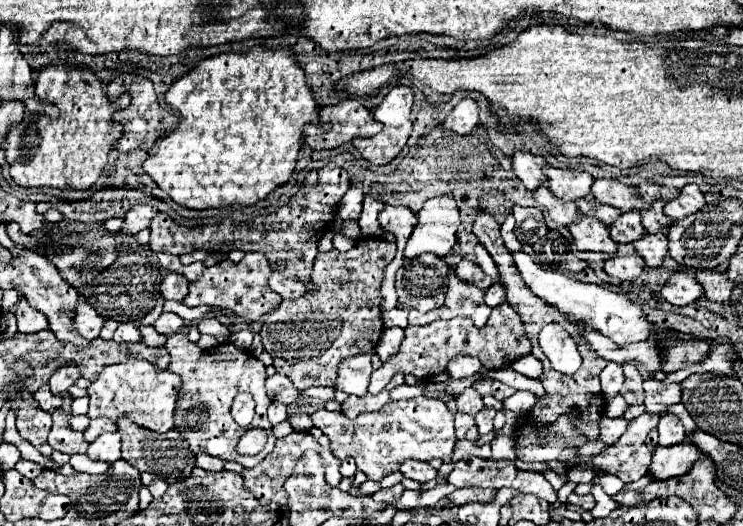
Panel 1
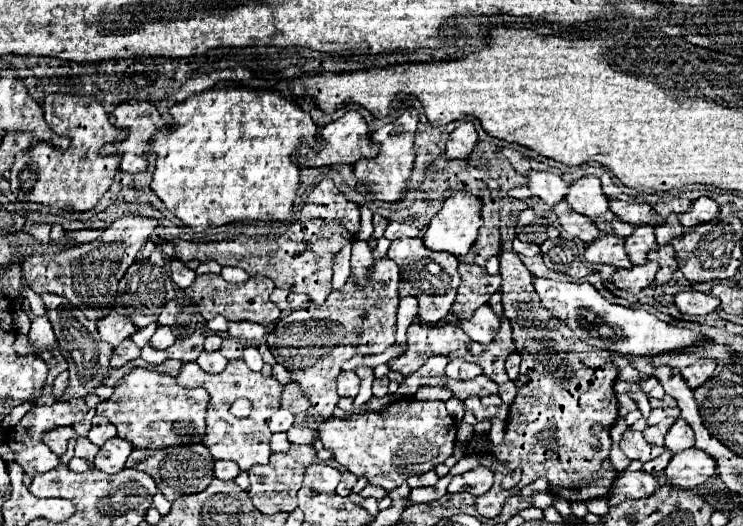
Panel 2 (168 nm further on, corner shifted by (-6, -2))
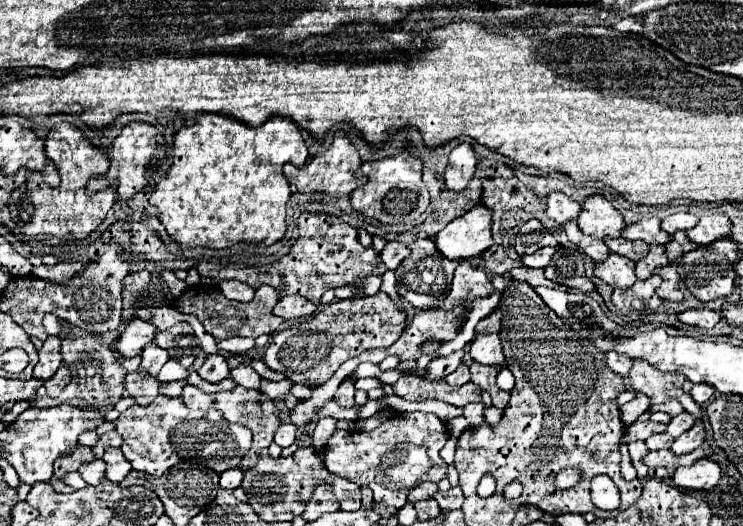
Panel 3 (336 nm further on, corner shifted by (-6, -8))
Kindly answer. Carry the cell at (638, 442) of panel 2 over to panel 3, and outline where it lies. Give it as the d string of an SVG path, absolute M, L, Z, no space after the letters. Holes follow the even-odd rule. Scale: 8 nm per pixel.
M700 446L698 450L686 454L686 456L674 456L672 450L658 450L658 452L648 452L648 456L644 458L644 464L650 468L668 468L668 470L676 470L680 466L690 466L702 458L712 456L714 450L712 446Z

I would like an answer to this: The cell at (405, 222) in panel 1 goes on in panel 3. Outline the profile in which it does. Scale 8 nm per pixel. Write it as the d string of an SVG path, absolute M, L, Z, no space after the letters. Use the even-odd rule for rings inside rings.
M388 242L386 248L382 250L380 258L382 258L382 262L386 264L388 270L396 270L398 264L400 264L408 254L410 254L410 250L408 250L404 244L400 244L400 242Z

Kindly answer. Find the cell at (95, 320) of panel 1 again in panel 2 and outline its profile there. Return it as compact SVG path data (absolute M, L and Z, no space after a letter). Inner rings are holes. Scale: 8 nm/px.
M110 312L108 316L96 320L96 326L98 326L98 334L102 336L102 342L110 346L118 346L124 338L136 332L136 326L130 322L130 318L120 316L116 312Z

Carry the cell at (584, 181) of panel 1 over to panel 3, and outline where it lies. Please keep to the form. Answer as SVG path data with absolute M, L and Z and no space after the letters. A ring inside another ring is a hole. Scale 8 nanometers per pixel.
M588 196L578 216L578 226L586 236L594 238L620 238L626 222L622 214L602 196Z

